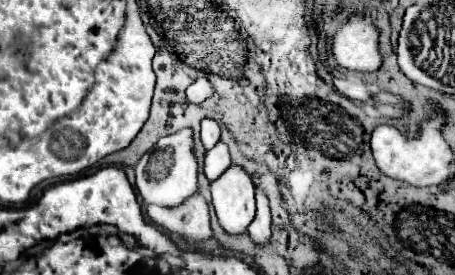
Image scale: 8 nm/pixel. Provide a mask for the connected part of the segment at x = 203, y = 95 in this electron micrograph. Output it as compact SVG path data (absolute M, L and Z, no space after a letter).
M200 76L200 80L194 80L186 90L188 100L196 102L196 104L204 102L208 96L212 96L212 92L214 92L214 86L210 84L210 80L206 76Z

